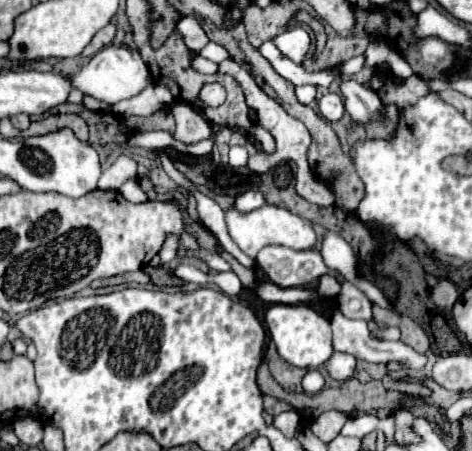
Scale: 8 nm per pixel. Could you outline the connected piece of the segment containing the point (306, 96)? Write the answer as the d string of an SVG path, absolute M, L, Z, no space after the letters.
M303 85L303 87L297 87L295 91L297 91L297 99L299 99L301 103L309 105L309 103L315 99L315 91L317 91L317 87L315 87L315 85Z

